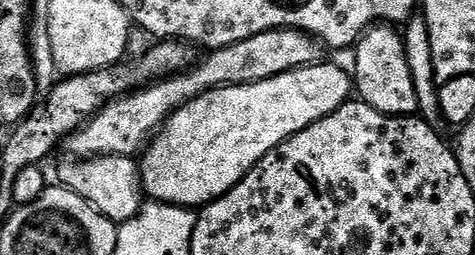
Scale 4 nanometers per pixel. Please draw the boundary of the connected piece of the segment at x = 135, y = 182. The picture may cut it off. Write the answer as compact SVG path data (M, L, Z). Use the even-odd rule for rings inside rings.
M96 155L93 159L67 160L60 167L59 182L66 189L78 193L98 213L117 225L130 221L146 202L140 182L140 164L130 155Z

